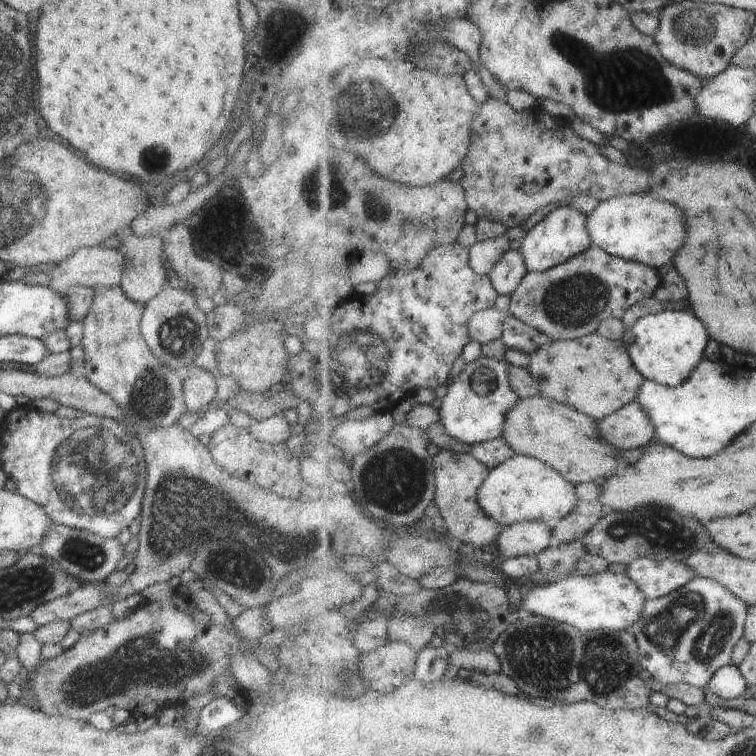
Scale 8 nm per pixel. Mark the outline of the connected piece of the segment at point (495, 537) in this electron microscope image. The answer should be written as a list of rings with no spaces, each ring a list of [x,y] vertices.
[[[442,449],[435,457],[434,464],[438,474],[438,504],[439,510],[445,520],[448,531],[461,543],[472,544],[475,547],[488,546],[492,542],[498,542],[504,530],[496,519],[493,519],[482,508],[479,501],[481,488],[485,480],[489,478],[492,468],[471,452],[458,454],[453,450]]]

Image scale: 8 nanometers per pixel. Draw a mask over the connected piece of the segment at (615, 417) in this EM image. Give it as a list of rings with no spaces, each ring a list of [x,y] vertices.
[[[638,400],[599,423],[605,439],[618,450],[646,447],[657,438],[657,426]]]

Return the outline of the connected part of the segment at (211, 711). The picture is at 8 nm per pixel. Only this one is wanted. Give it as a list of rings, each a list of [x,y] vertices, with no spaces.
[[[225,697],[214,699],[208,706],[199,711],[197,738],[218,737],[223,729],[234,725],[244,716],[232,701]]]

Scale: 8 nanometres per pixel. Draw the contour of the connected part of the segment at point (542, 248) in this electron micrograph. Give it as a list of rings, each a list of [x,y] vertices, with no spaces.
[[[558,207],[529,231],[520,251],[525,254],[530,271],[546,272],[585,253],[594,244],[593,236],[589,231],[589,216],[575,207]]]

